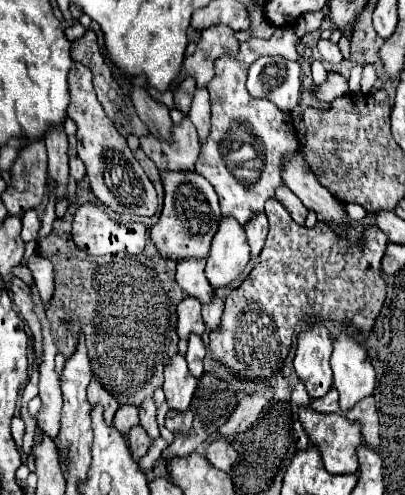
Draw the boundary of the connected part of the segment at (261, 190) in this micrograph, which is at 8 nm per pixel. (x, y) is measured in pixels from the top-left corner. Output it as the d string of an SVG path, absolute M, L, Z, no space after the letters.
M283 26L283 28L275 28L273 36L267 40L251 38L251 40L243 42L235 56L225 56L215 62L215 76L207 84L209 98L211 98L211 132L209 132L207 140L201 144L201 154L197 158L195 170L213 184L213 188L219 196L223 216L233 216L241 226L245 226L257 212L261 212L263 204L275 194L275 188L283 184L281 182L281 158L291 156L299 148L295 130L291 126L289 112L277 110L277 106L273 106L273 102L269 102L269 100L263 100L263 98L257 100L257 98L249 96L249 92L245 88L247 70L249 70L251 62L255 62L262 56L283 56L287 60L297 60L299 54L295 48L295 38L297 36L295 36L293 28Z

